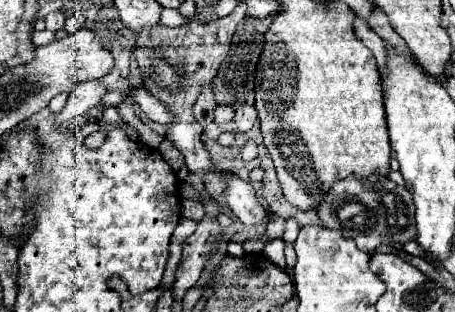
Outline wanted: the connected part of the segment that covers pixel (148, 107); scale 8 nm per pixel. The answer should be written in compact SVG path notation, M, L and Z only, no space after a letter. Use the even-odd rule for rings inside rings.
M134 88L134 90L130 90L128 96L142 108L142 112L144 112L150 120L160 122L160 124L168 124L168 122L174 120L172 112L168 112L168 110L166 110L154 96L150 96L144 88Z

